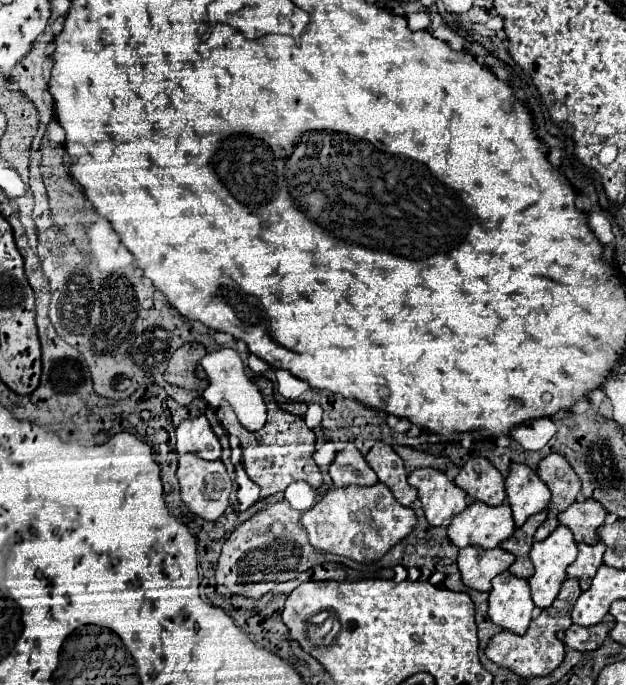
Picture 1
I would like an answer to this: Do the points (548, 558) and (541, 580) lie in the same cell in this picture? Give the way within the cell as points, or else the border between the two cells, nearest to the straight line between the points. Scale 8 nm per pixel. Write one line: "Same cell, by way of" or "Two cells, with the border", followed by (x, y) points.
Same cell, by way of (548, 569)

